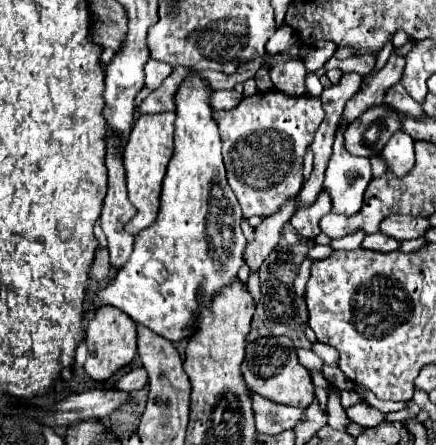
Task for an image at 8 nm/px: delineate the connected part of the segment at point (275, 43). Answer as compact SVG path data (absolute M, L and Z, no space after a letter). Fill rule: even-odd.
M287 25L280 27L274 35L268 40L265 50L267 53L274 55L288 51L295 43L296 33Z

